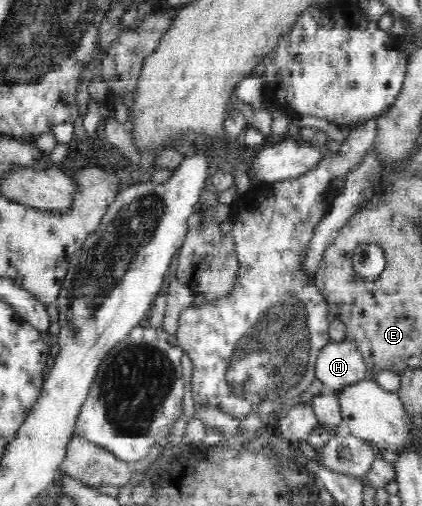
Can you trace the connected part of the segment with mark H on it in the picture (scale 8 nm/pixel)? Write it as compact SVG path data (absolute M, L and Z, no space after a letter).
M346 338L339 342L330 340L316 360L316 378L326 390L335 393L363 381L367 370L363 355Z

